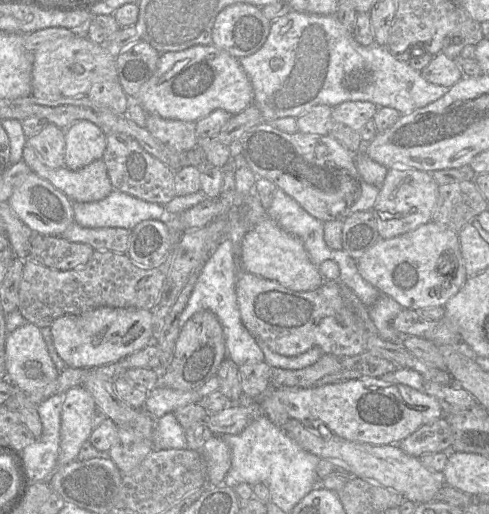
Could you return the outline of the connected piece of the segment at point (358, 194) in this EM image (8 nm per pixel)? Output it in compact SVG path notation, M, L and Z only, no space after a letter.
M262 122L247 131L237 143L258 178L275 183L323 222L344 220L354 212L374 208L380 187L364 181L355 163L356 152L348 150L330 134L287 133Z

